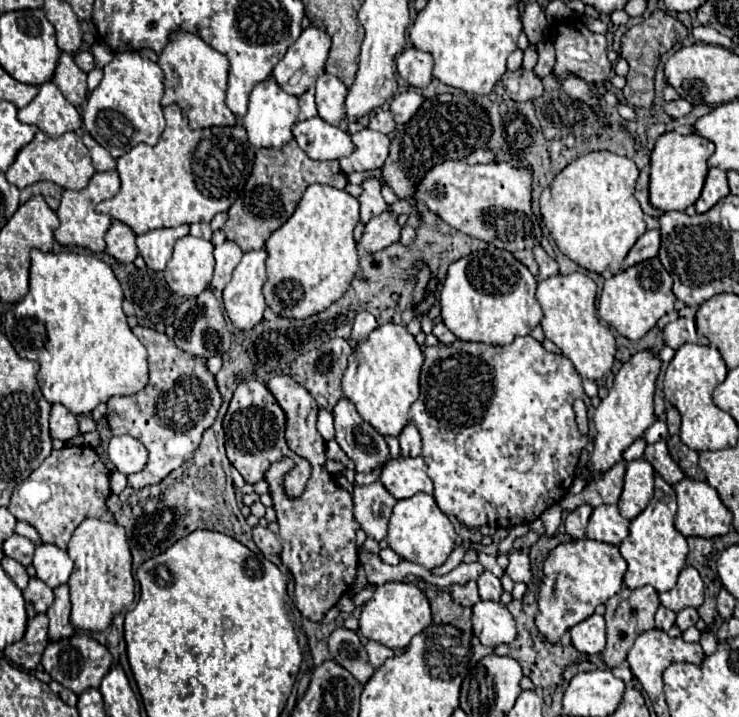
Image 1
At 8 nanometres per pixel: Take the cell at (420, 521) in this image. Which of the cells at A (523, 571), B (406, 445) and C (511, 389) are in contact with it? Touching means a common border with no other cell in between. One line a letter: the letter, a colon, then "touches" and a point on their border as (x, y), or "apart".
A: apart
B: apart
C: touches (439, 507)

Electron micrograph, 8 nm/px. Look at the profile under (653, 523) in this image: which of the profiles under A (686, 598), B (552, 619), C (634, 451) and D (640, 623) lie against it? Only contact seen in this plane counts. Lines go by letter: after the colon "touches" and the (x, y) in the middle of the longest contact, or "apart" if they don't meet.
A: touches (676, 582)
B: touches (625, 563)
C: apart
D: touches (641, 586)

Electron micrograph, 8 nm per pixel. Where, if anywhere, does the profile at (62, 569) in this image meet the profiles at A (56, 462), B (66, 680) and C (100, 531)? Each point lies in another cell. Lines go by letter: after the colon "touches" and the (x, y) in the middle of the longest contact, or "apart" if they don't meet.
A: touches (54, 544)
B: apart
C: touches (73, 564)

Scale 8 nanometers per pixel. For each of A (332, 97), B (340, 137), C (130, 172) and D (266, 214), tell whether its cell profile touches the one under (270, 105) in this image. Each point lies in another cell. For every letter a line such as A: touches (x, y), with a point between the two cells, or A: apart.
A: apart
B: touches (291, 130)
C: touches (247, 135)
D: touches (274, 147)

